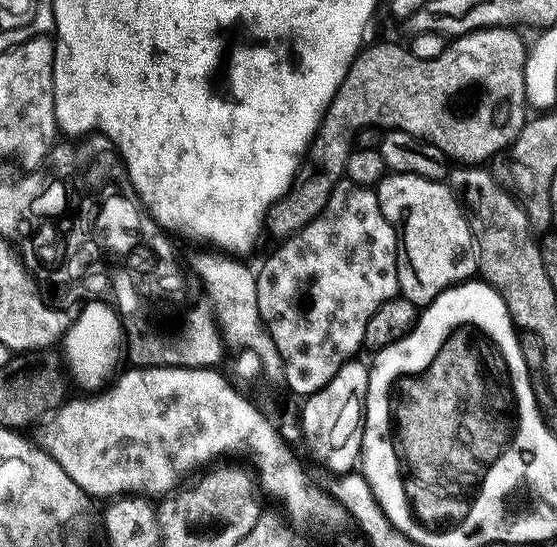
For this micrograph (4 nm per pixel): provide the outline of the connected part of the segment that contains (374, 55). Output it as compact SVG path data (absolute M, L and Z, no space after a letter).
M494 24L491 26L494 26L491 30L475 28L471 34L457 35L457 37L447 45L446 50L442 51L440 56L436 59L418 59L405 45L393 46L390 42L378 42L375 46L367 45L365 48L359 50L354 58L353 64L348 68L348 72L344 76L344 80L340 84L336 96L332 96L332 100L326 109L326 114L322 117L322 123L320 123L317 132L314 134L314 140L310 143L310 149L302 165L298 167L298 173L294 175L293 182L291 182L289 188L286 189L285 196L273 202L270 206L270 211L266 213L264 226L268 234L270 230L272 237L278 238L277 240L285 240L292 237L293 234L299 234L312 220L316 220L316 216L322 214L322 209L328 204L328 200L332 196L335 186L343 181L346 173L348 147L355 141L358 131L366 126L377 126L383 131L399 130L400 132L408 132L412 136L422 138L428 144L440 148L440 152L444 152L447 159L453 160L458 164L486 164L486 161L488 161L493 154L500 153L502 149L503 153L507 148L513 146L528 121L528 113L526 114L526 110L528 111L528 103L526 101L526 56L528 46L527 43L522 43L521 36L514 31L517 29L507 28L502 24Z

